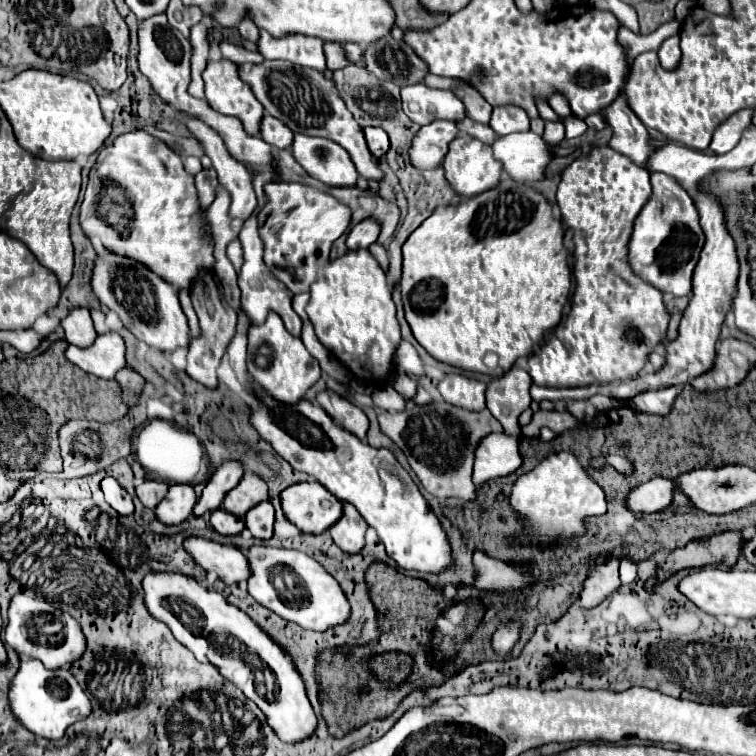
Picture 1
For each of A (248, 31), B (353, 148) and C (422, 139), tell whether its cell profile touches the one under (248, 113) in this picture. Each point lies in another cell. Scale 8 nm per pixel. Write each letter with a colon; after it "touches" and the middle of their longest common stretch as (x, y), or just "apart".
A: apart
B: touches (251, 89)
C: apart

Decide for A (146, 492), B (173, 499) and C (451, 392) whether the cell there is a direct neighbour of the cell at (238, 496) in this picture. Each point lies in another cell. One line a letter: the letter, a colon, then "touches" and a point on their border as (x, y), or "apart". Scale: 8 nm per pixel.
A: apart
B: apart
C: apart

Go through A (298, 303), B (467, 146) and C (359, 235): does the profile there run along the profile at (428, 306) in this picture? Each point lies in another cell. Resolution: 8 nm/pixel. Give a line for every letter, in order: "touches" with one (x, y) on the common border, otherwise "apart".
A: apart
B: touches (484, 191)
C: apart

